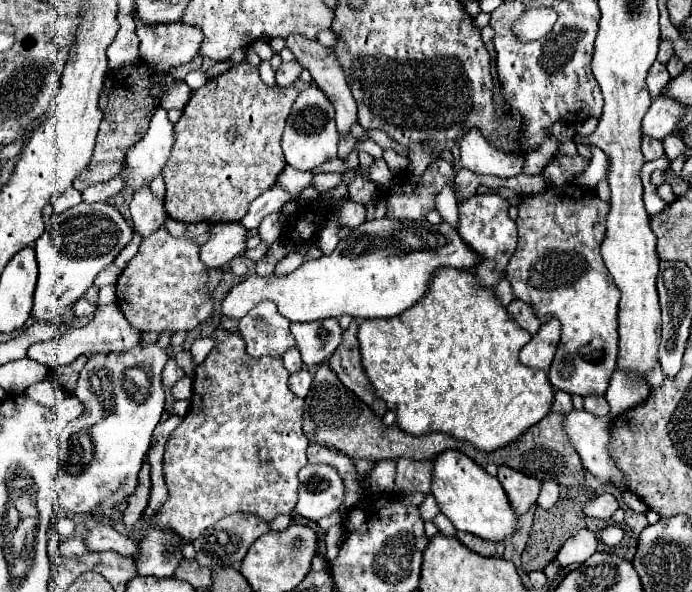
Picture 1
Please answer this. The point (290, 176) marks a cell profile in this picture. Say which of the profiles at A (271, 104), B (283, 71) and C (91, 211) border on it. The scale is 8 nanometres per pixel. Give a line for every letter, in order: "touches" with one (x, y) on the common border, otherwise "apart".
A: touches (279, 174)
B: apart
C: apart

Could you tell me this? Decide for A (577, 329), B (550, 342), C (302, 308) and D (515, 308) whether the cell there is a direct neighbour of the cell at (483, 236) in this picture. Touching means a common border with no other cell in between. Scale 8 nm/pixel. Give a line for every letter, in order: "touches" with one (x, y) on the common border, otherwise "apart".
A: touches (515, 247)
B: apart
C: touches (468, 244)
D: apart

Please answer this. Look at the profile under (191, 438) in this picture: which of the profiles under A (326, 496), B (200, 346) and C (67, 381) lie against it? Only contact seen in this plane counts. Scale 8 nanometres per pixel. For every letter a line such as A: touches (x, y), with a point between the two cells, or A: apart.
A: touches (298, 487)
B: touches (209, 351)
C: apart

